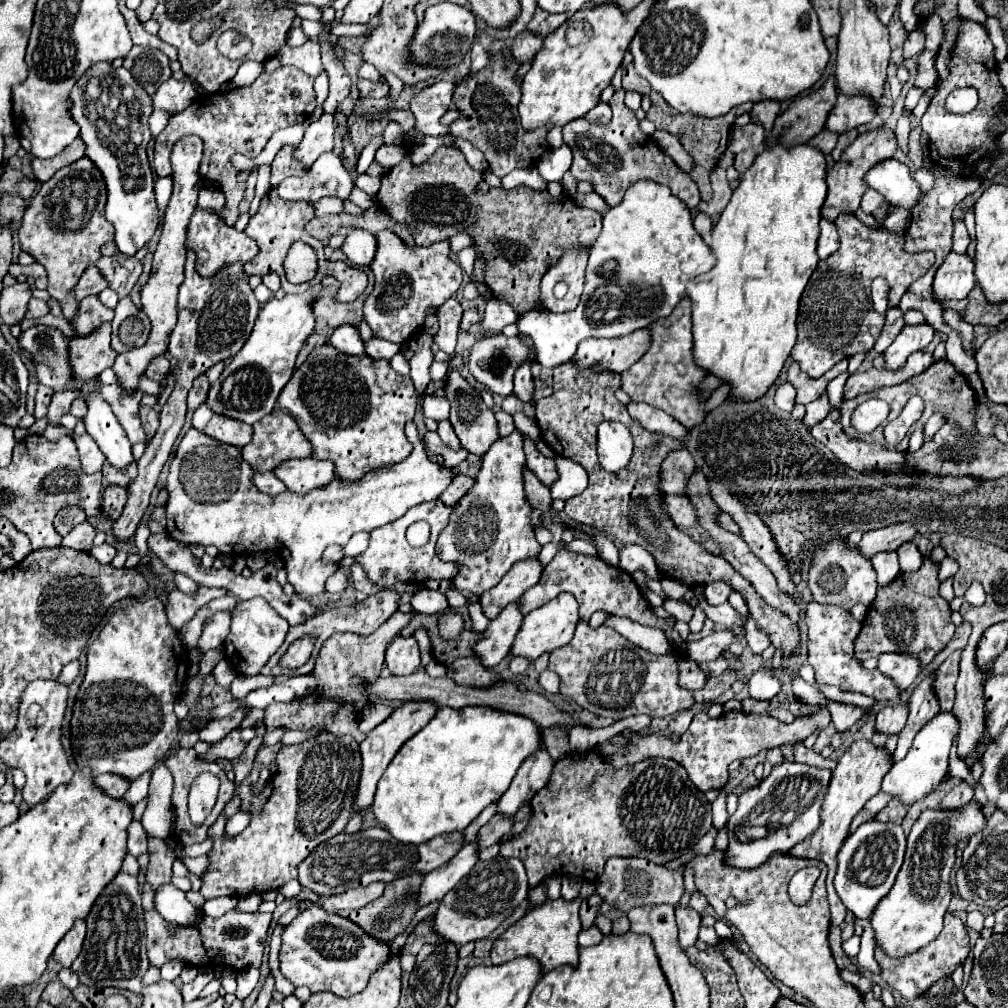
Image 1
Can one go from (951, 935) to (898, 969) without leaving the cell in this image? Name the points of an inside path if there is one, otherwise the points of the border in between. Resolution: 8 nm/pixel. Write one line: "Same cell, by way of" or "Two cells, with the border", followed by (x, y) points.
Same cell, by way of (931, 965)

